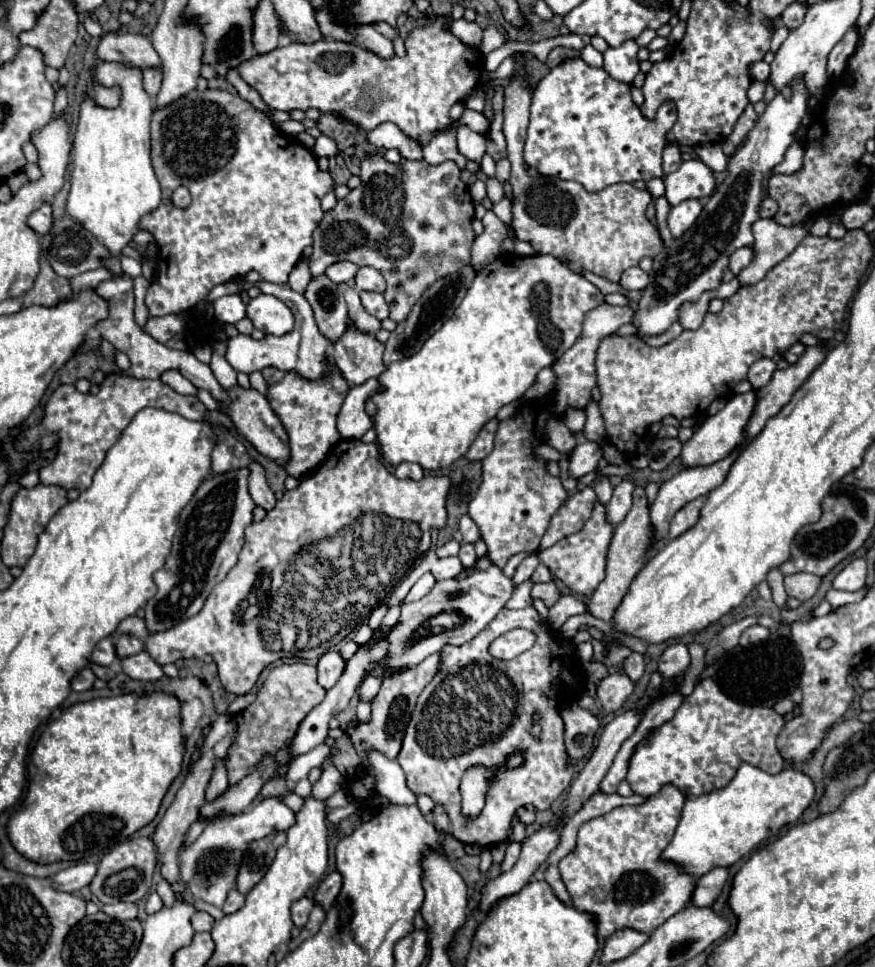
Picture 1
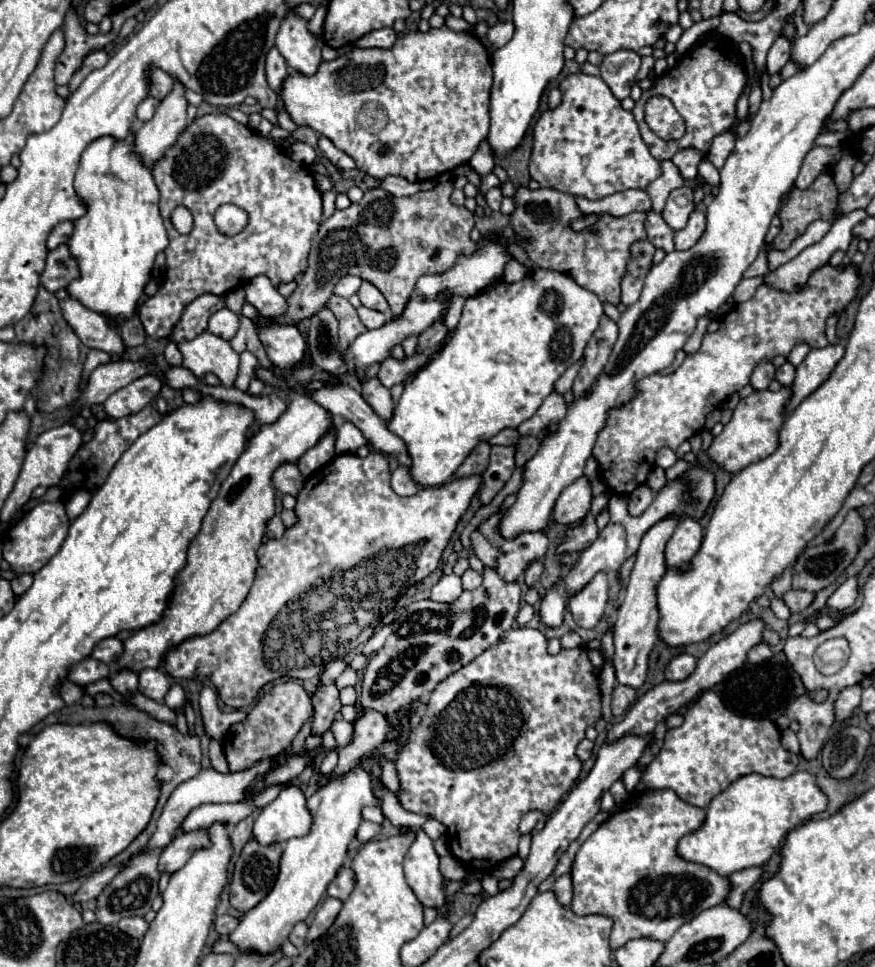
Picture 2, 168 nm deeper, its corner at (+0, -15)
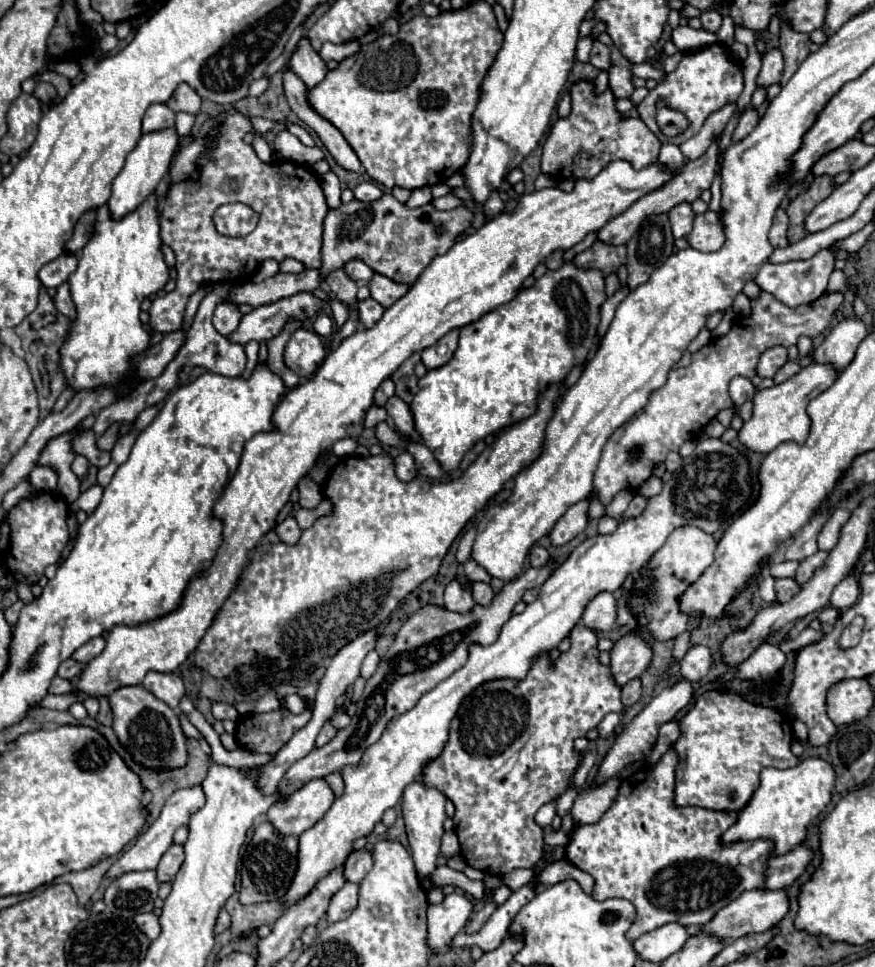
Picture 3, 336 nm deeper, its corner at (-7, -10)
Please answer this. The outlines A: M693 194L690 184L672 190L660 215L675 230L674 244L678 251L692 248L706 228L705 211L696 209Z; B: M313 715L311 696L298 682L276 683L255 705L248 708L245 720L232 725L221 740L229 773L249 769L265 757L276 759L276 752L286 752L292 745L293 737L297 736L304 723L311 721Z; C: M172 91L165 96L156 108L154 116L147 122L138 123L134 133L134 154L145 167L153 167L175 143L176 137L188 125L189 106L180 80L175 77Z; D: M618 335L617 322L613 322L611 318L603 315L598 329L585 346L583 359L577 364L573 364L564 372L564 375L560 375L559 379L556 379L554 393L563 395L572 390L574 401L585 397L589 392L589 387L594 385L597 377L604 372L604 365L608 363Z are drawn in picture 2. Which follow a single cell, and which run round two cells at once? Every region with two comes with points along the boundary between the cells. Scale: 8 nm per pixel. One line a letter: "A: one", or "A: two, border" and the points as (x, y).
A: two, border (695, 207), (689, 213), (687, 222), (675, 231)
B: one
C: one
D: two, border (583, 359), (573, 379), (571, 389)

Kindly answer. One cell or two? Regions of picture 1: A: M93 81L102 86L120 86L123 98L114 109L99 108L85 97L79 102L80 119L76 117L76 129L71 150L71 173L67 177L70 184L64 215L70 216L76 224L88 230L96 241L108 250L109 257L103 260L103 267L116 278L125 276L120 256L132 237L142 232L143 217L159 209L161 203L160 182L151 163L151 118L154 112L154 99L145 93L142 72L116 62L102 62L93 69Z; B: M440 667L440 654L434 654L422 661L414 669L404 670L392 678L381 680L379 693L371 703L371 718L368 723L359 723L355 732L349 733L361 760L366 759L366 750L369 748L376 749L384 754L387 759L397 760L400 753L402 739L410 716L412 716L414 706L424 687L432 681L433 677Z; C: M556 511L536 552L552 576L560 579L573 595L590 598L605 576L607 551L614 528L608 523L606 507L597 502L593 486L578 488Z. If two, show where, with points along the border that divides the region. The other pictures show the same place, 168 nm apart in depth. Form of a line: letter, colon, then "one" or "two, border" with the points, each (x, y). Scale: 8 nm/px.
A: one
B: one
C: two, border (596, 501), (593, 504), (591, 515), (576, 532), (564, 536), (547, 549), (536, 553)

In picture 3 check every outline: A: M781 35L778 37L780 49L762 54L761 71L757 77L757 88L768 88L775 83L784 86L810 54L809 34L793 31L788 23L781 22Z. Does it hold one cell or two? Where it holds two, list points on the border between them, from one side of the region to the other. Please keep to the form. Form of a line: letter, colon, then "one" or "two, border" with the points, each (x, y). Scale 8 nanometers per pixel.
A: two, border (780, 49), (783, 59), (780, 83)

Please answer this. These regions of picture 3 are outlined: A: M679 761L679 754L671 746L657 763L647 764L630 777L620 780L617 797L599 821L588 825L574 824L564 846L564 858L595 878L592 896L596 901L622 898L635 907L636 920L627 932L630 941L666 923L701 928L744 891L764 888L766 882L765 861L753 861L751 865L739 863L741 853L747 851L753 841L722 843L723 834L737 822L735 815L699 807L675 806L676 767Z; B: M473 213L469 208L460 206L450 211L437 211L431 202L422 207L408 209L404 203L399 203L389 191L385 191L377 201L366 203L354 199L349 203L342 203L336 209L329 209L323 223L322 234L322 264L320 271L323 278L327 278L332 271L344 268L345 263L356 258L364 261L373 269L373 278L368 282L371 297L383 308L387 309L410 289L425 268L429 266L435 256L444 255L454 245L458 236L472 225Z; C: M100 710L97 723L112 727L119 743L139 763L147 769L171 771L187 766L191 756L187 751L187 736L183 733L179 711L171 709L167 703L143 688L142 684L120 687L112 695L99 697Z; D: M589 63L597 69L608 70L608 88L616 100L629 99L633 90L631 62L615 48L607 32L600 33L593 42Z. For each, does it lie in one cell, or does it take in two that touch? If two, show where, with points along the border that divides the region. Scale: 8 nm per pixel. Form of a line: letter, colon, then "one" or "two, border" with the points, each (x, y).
A: one
B: two, border (374, 273), (379, 272), (394, 280), (409, 284)
C: two, border (108, 698), (108, 705), (112, 713), (112, 726)
D: two, border (596, 40), (600, 40), (610, 49), (611, 65), (607, 69)

